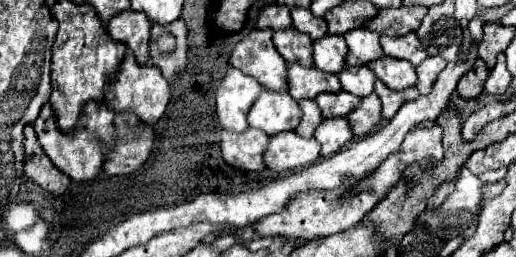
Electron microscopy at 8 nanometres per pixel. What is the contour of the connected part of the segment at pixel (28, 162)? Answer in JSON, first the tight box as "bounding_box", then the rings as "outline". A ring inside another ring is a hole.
{"bounding_box":[25,125,71,195],"outline":[[[31,125],[25,129],[25,175],[53,195],[65,193],[71,183],[71,179],[55,169],[51,159],[43,153],[43,147],[39,145]]]}

